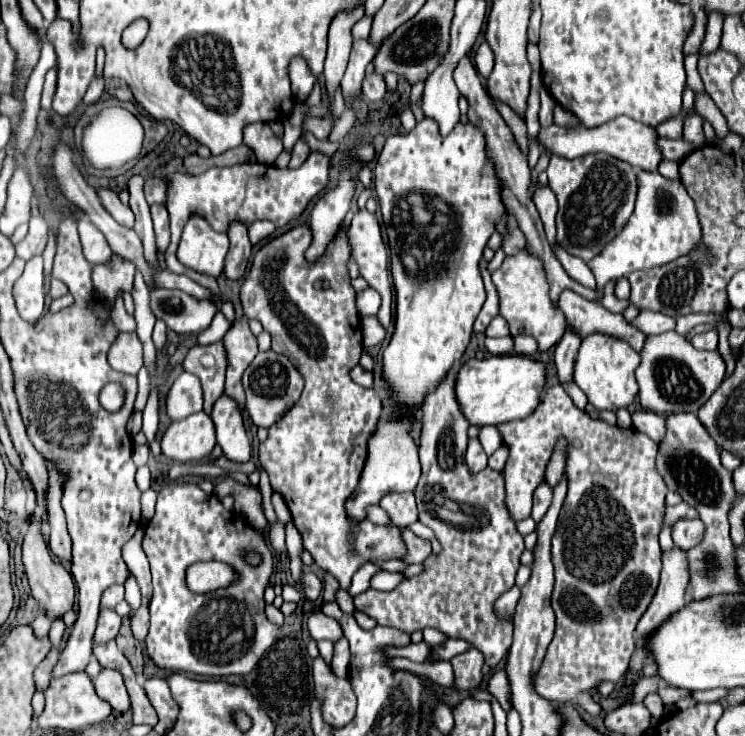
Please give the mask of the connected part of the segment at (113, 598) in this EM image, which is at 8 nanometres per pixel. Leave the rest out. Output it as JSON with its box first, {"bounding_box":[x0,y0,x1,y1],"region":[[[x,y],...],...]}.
{"bounding_box":[101,586,123,608],"region":[[[109,586],[105,592],[103,592],[103,598],[101,598],[101,606],[103,608],[115,608],[115,604],[119,604],[123,600],[123,586]]]}

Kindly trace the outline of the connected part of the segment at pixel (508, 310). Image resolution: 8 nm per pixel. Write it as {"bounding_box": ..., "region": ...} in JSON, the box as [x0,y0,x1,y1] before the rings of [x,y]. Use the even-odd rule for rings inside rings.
{"bounding_box":[491,250,567,350],"region":[[[523,250],[515,256],[505,258],[501,268],[495,270],[491,278],[499,294],[499,316],[507,320],[511,336],[529,334],[539,342],[539,350],[549,350],[551,346],[555,346],[563,336],[567,324],[563,312],[549,300],[549,286],[545,280],[545,272],[541,270],[541,262]]]}

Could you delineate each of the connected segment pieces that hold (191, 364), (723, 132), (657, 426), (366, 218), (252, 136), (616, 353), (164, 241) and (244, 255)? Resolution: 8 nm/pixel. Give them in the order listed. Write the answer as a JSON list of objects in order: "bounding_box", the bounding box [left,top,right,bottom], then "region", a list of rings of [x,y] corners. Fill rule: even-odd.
[{"bounding_box":[183,342,227,414],"region":[[[223,342],[191,348],[183,360],[183,370],[195,374],[201,380],[203,410],[209,414],[213,402],[223,394],[223,384],[225,384],[227,356]]]},{"bounding_box":[695,92,729,140],"region":[[[695,92],[695,112],[699,116],[703,116],[707,122],[711,122],[719,140],[723,140],[729,134],[729,128],[727,128],[723,114],[719,112],[719,108],[715,106],[713,98],[707,92]]]},{"bounding_box":[631,410,665,442],"region":[[[637,410],[631,414],[633,418],[633,426],[647,434],[651,440],[659,442],[665,434],[665,416],[659,416],[659,414],[653,414],[653,412],[645,412],[645,410]]]},{"bounding_box":[347,209,391,328],"region":[[[360,209],[353,217],[347,231],[349,246],[351,246],[351,258],[359,266],[359,274],[367,280],[371,288],[375,288],[381,294],[381,308],[377,312],[377,320],[381,320],[381,326],[387,328],[391,322],[391,284],[389,284],[389,268],[387,268],[387,246],[381,238],[381,228],[375,214],[366,209]]]},{"bounding_box":[243,122,283,164],"region":[[[263,122],[249,124],[245,128],[245,132],[243,132],[243,142],[255,150],[257,160],[261,164],[273,164],[273,160],[283,150],[281,138],[275,136],[273,130],[267,124],[263,124]]]},{"bounding_box":[573,332,639,410],"region":[[[593,332],[593,336],[585,336],[581,342],[573,380],[587,394],[589,402],[597,410],[617,410],[621,406],[629,406],[637,396],[635,368],[639,366],[639,354],[625,344],[625,340],[617,340],[617,336],[605,336],[603,332]]]},{"bounding_box":[151,204,169,252],"region":[[[153,204],[151,216],[153,216],[155,236],[157,236],[157,250],[165,252],[165,248],[169,244],[169,214],[167,214],[163,204]]]},{"bounding_box":[225,224,251,280],"region":[[[231,224],[227,236],[231,240],[231,248],[225,258],[225,276],[229,280],[239,280],[243,278],[251,258],[251,242],[247,238],[247,228],[243,224]]]}]

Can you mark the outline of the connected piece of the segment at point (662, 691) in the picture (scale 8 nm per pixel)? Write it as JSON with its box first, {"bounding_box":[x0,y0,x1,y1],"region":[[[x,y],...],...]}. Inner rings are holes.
{"bounding_box":[658,686,691,706],"region":[[[665,686],[659,688],[658,694],[665,706],[673,706],[677,703],[677,700],[679,700],[679,698],[683,698],[683,696],[689,696],[691,692],[689,692],[689,690],[683,690],[683,688]]]}

